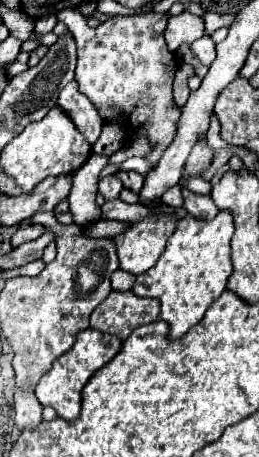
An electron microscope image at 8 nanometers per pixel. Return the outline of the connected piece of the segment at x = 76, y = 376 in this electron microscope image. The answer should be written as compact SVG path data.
M95 328L81 330L75 338L75 344L71 350L61 354L53 364L51 370L45 372L35 388L35 394L43 406L51 406L57 410L57 416L63 420L75 420L81 410L81 390L87 384L87 380L101 368L105 366L119 350L121 350L121 340L113 334L103 334Z

